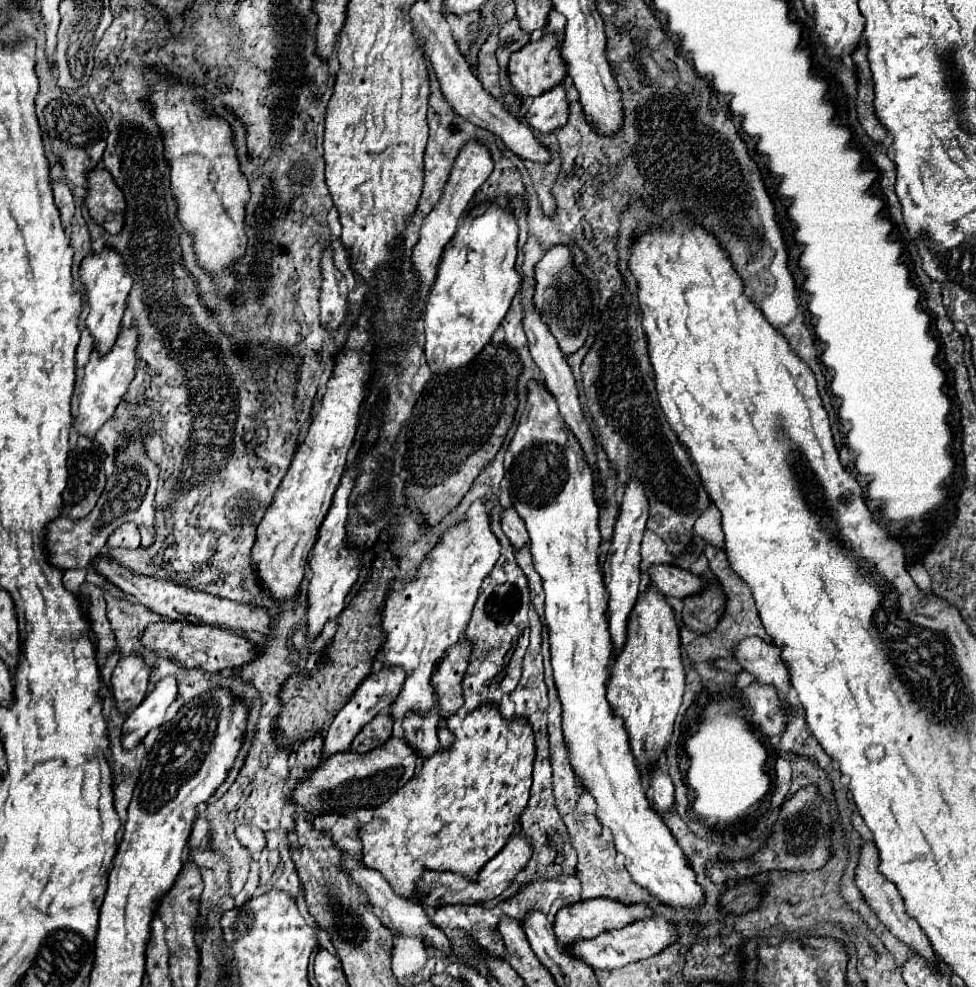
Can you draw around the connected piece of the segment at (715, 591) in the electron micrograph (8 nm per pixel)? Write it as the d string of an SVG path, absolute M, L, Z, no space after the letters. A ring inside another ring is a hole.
M700 574L704 586L702 592L686 596L682 600L684 610L682 610L682 618L688 630L696 632L696 634L708 634L712 632L724 610L726 610L726 592L722 588L722 584L714 578L714 576L706 576Z

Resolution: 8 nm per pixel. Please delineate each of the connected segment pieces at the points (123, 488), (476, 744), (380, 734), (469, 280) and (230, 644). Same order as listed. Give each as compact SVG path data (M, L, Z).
M136 434L130 440L130 444L124 446L122 452L120 450L116 452L114 470L108 476L106 488L98 504L94 506L94 510L82 520L70 520L60 516L48 526L46 546L50 552L50 562L62 570L88 568L106 546L106 540L112 534L112 530L116 530L124 522L134 522L140 528L142 546L148 546L150 542L154 542L152 522L154 522L154 492L158 484L158 472L160 472L158 464L144 450L142 434Z
M480 704L478 710L466 714L466 718L450 716L448 728L454 734L454 744L446 754L434 754L424 760L422 770L402 786L388 802L376 808L372 822L360 828L362 858L366 866L374 866L390 882L396 894L414 898L416 880L422 870L450 870L464 878L476 874L514 832L514 820L520 820L528 804L532 786L532 762L536 754L534 730L526 718L504 718L498 706Z
M378 714L374 716L372 722L368 722L368 726L364 726L360 730L360 734L352 740L352 746L350 750L356 752L358 746L364 742L364 740L372 740L372 748L374 746L380 746L382 742L386 742L390 736L392 736L392 718L390 716L384 716L384 714Z
M486 202L474 208L464 224L446 244L444 260L438 268L434 286L430 288L424 310L424 356L432 374L450 374L460 366L468 366L502 324L512 298L520 290L520 274L516 272L518 226L512 214Z
M160 620L150 624L142 636L140 644L154 652L158 658L174 660L180 668L192 670L204 670L204 672L222 672L228 668L238 668L252 658L252 644L244 638L244 634L238 634L234 630L224 630L218 626L198 626L192 622L172 622L172 620Z

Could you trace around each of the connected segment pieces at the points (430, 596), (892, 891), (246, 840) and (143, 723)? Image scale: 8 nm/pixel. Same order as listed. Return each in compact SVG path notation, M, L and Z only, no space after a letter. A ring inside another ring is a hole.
M476 500L466 512L464 522L444 534L438 548L420 564L416 576L406 580L400 590L394 590L386 598L382 610L384 644L380 648L384 668L404 668L406 680L398 698L388 708L394 720L404 720L408 714L430 712L434 702L434 690L430 690L430 674L444 658L446 650L464 640L480 584L490 574L494 562L500 556L500 544L490 532L488 508L482 500Z
M862 840L862 844L860 844L858 866L856 866L856 886L858 886L858 890L864 894L868 906L876 912L876 916L880 918L880 922L882 922L900 942L904 942L914 954L926 958L928 962L934 962L934 966L936 966L936 970L938 970L938 966L940 966L940 964L938 964L938 958L936 958L936 954L934 954L934 950L932 950L932 946L930 946L926 934L922 934L922 928L918 926L918 922L916 922L912 916L908 916L908 912L904 910L904 900L902 900L902 896L898 894L894 882L886 880L886 878L878 872L878 850L876 850L874 842L870 842L870 840Z
M240 826L240 828L236 828L236 836L246 846L246 850L250 852L252 858L256 858L266 846L264 832L260 828L256 828L256 826Z
M168 676L160 680L154 686L154 690L144 698L144 702L124 720L122 726L124 750L134 750L152 728L158 728L164 722L166 710L174 702L174 698L176 698L176 678Z

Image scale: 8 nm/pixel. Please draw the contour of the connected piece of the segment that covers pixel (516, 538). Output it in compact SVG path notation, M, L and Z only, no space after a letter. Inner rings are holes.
M512 506L510 508L502 508L502 512L500 512L500 524L502 524L502 532L514 544L514 550L518 550L518 548L522 548L522 546L528 544L528 530L526 530L522 518L518 516L518 512Z

